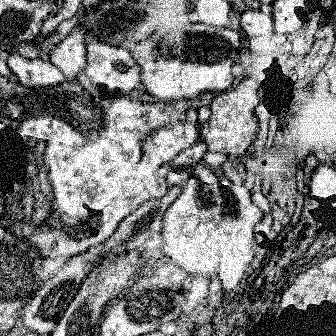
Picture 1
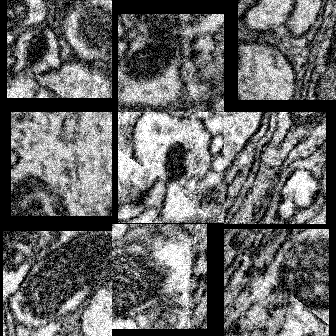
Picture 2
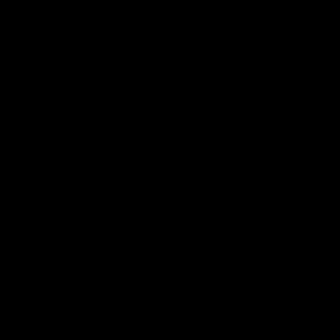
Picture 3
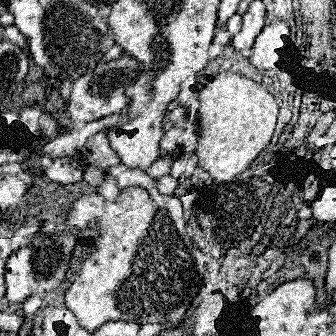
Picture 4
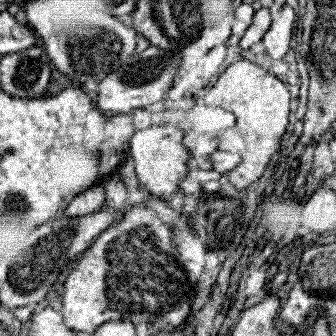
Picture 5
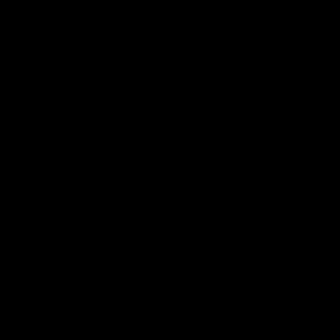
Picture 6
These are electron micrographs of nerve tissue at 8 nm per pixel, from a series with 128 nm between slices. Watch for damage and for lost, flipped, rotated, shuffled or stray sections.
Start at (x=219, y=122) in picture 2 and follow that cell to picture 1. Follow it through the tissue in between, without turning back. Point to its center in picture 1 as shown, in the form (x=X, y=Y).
(x=162, y=147)

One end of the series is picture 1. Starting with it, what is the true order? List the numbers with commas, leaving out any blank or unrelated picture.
1, 2, 5, 4

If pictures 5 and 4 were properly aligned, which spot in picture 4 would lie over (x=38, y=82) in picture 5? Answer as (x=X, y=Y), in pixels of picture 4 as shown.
(x=26, y=86)

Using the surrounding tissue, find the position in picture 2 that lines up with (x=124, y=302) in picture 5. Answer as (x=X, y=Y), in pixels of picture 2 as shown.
(x=119, y=300)

